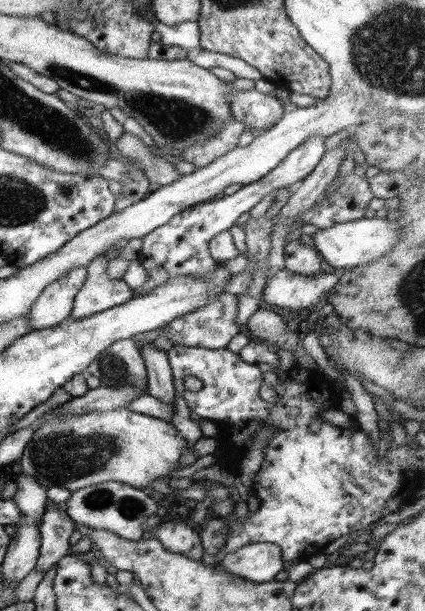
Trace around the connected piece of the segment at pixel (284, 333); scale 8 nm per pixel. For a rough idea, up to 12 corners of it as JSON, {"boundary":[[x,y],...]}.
{"boundary":[[259,308],[246,325],[254,337],[293,353],[303,331],[282,316]]}

